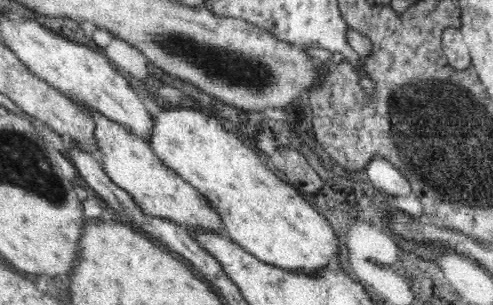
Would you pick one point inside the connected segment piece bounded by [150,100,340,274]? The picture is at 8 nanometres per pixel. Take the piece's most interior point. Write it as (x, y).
(263, 214)

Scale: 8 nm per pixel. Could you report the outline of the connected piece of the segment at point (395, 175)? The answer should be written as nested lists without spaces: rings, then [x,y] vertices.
[[[375,156],[365,168],[376,188],[391,196],[408,196],[412,192],[408,179],[384,157]]]

